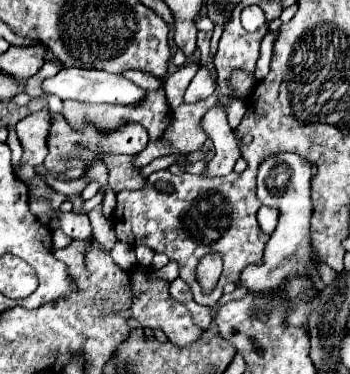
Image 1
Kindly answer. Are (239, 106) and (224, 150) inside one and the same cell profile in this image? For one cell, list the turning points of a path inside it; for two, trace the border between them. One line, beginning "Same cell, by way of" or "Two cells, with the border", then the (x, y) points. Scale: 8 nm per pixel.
Two cells, with the border (225, 111), (231, 129), (236, 130)

